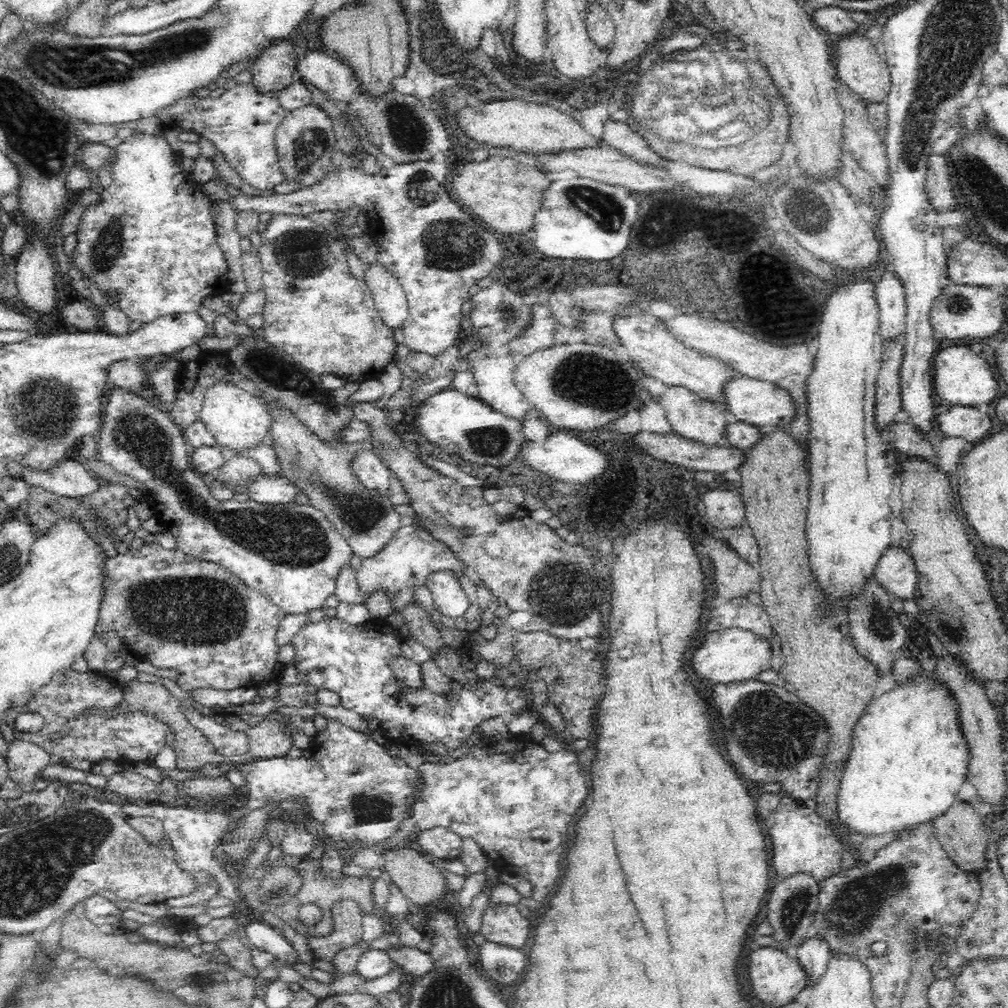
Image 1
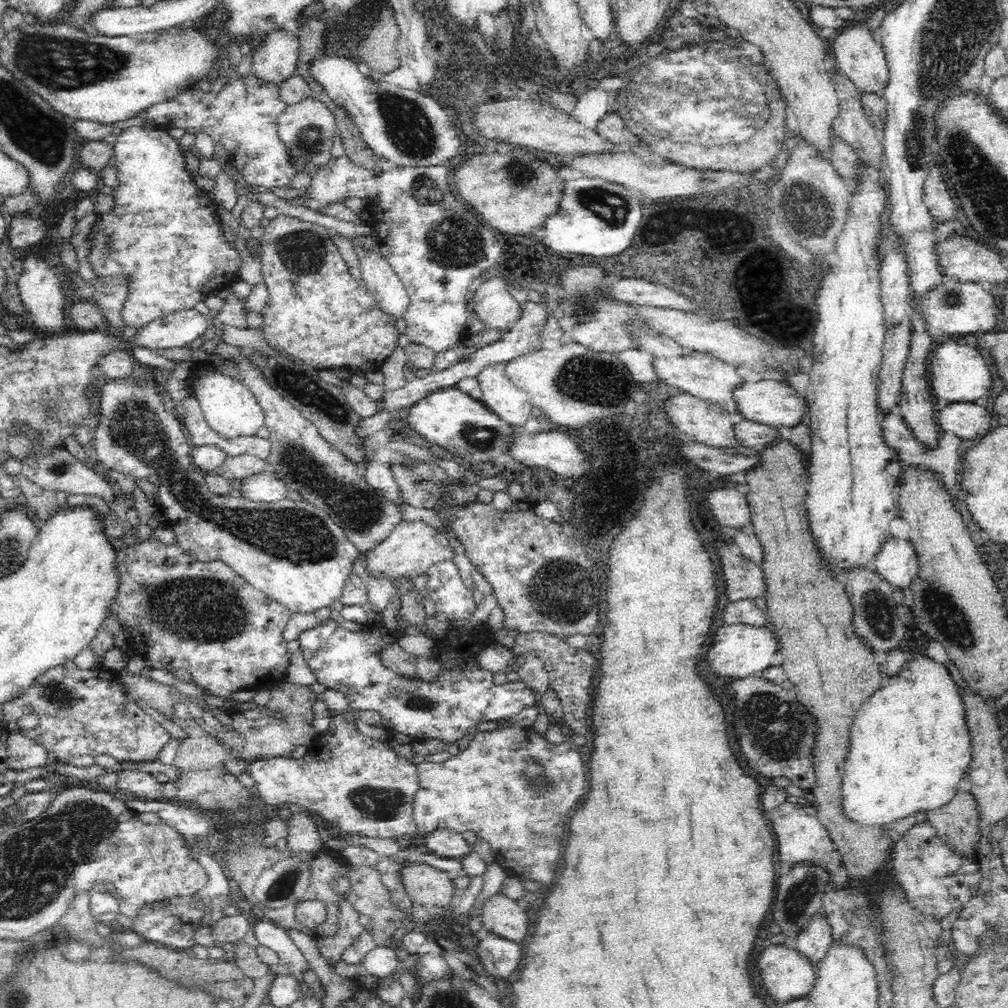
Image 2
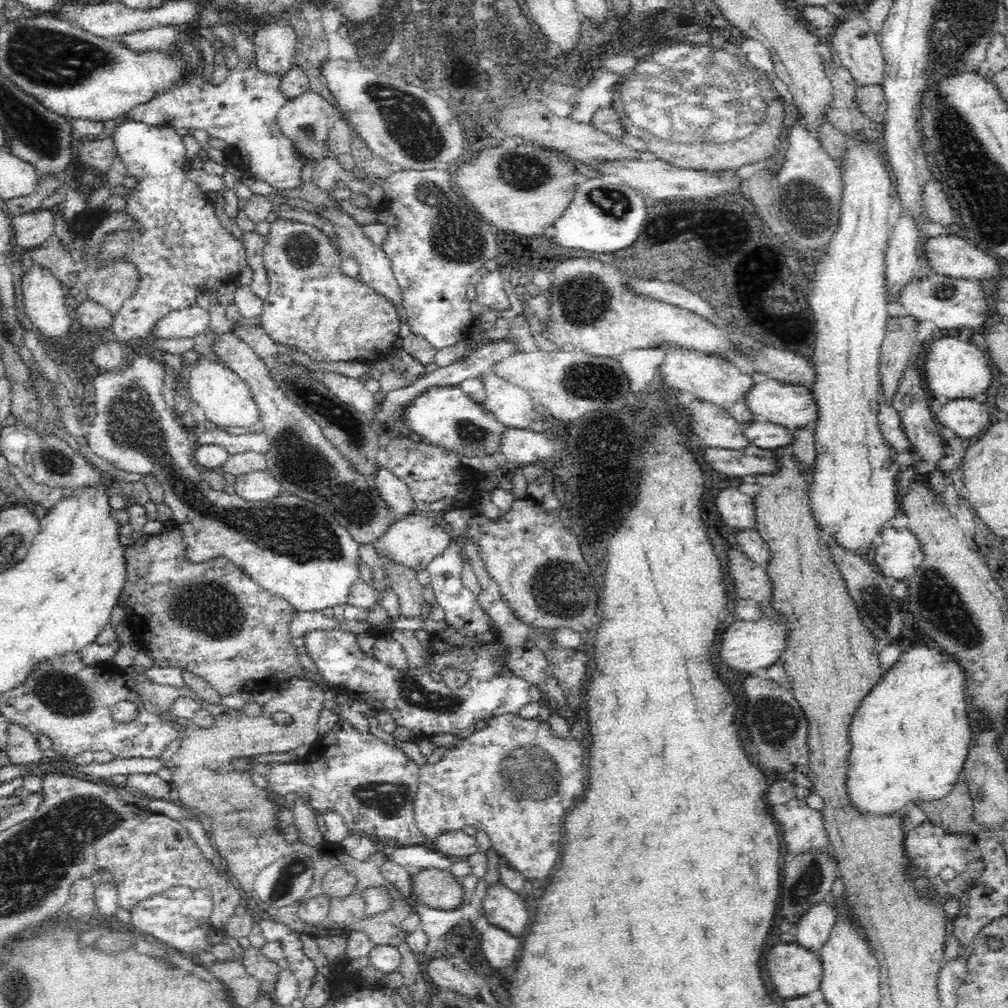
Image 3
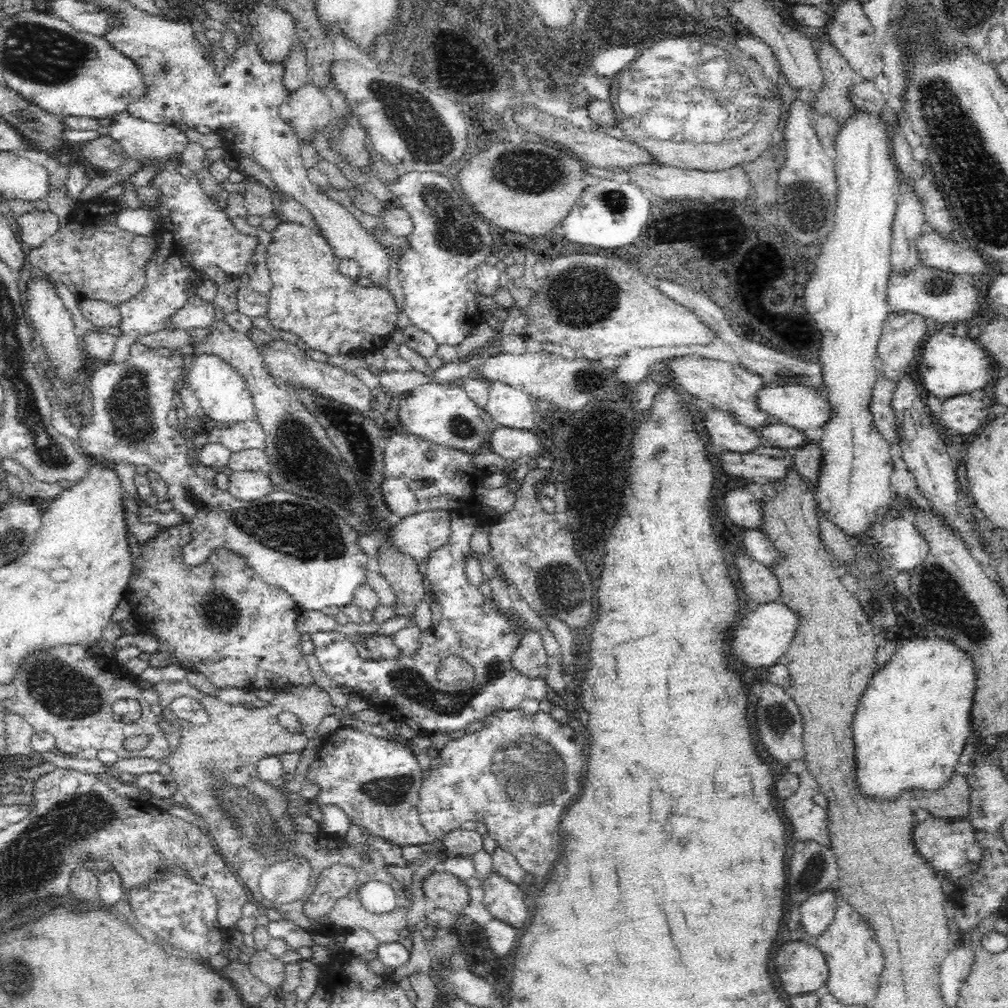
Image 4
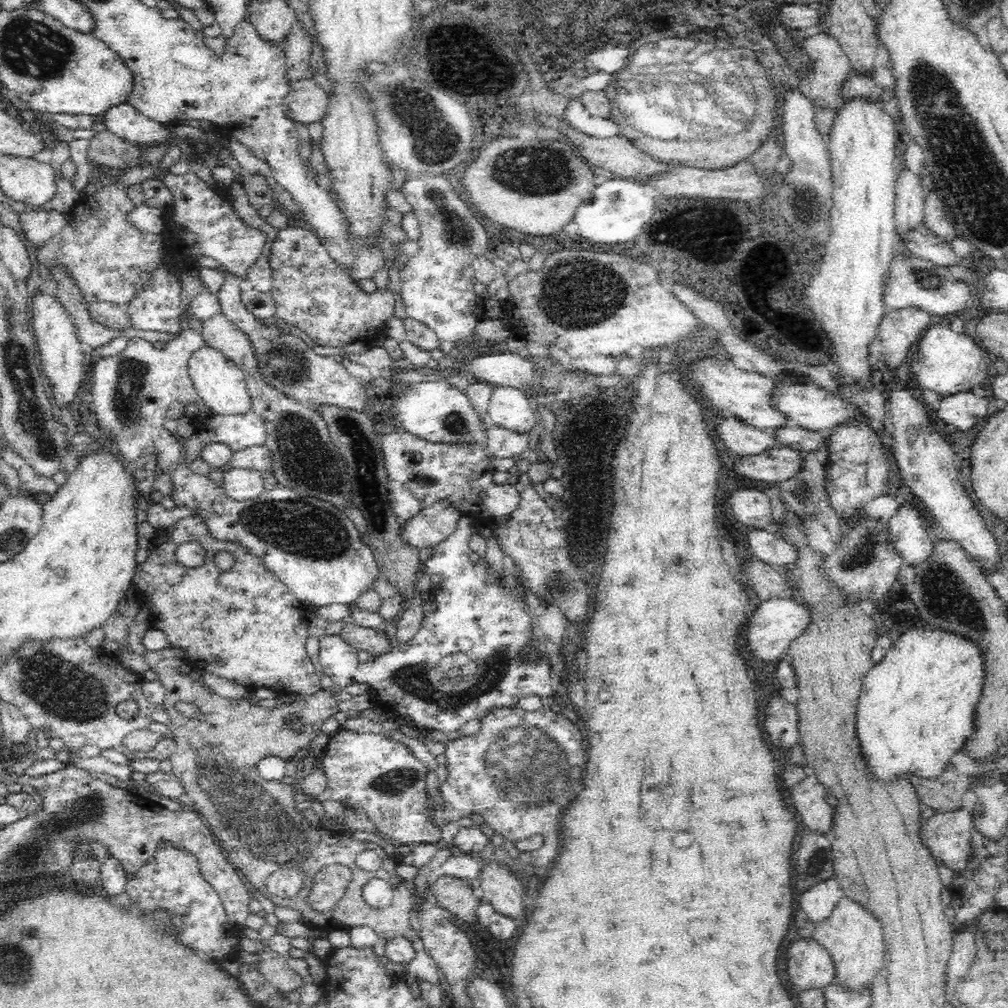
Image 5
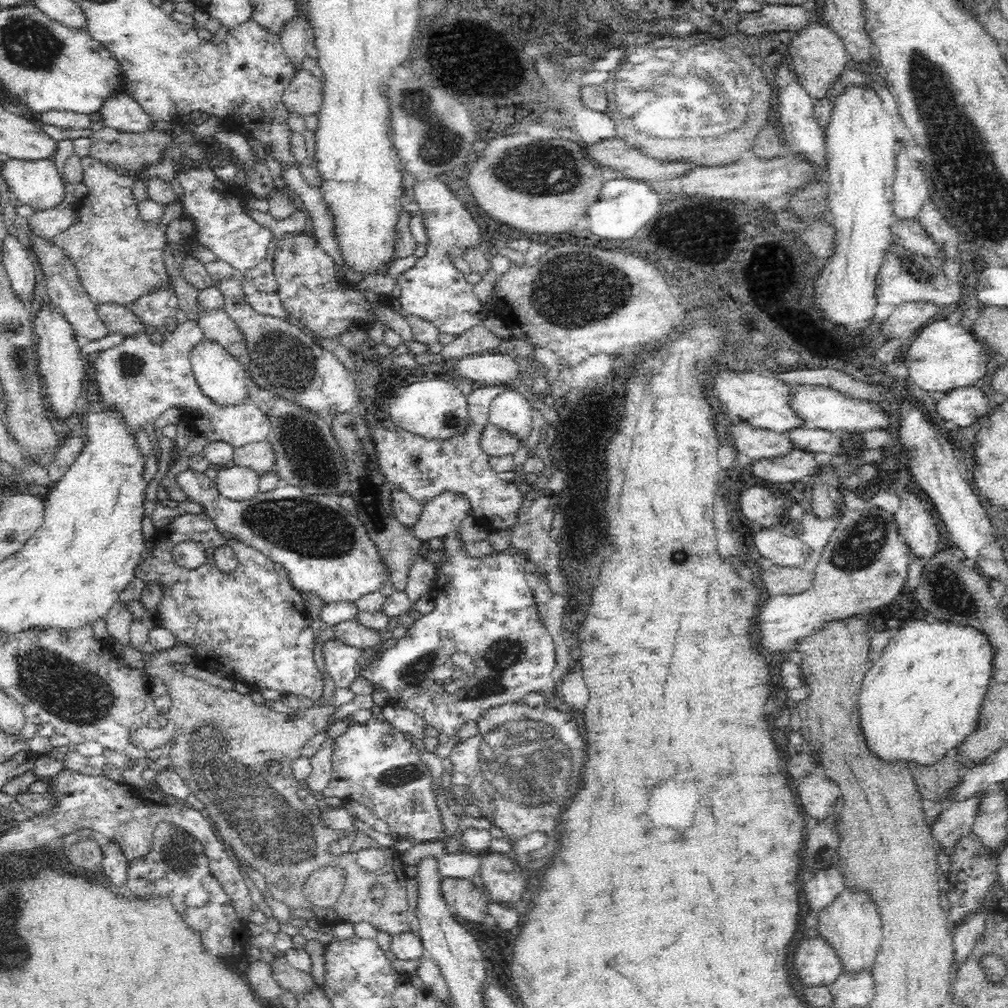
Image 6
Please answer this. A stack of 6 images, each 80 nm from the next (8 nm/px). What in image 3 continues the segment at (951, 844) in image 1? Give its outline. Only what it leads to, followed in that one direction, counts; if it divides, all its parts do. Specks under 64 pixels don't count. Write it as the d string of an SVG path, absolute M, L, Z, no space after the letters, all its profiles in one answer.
M958 779L954 786L944 796L935 799L922 799L916 802L932 823L944 827L953 834L974 834L976 828L972 825L973 798L968 785Z

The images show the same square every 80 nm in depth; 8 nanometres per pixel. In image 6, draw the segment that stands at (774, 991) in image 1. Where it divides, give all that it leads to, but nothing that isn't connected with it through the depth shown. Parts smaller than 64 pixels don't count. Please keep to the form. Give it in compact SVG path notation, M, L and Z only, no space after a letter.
M820 936L800 940L793 966L804 985L831 985L843 973L838 951Z

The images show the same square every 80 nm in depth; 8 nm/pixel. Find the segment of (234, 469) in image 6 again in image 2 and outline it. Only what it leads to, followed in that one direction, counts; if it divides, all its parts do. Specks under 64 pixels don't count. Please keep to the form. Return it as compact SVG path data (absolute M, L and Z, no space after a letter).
M271 469L251 474L241 480L240 493L251 502L277 502L286 498L288 492L286 484L273 474Z

